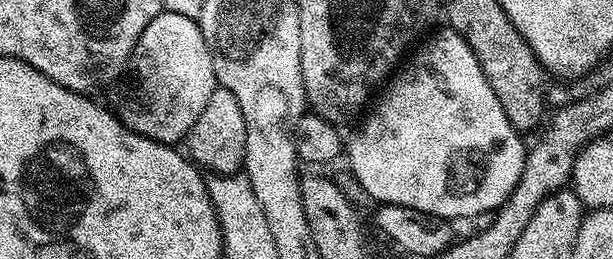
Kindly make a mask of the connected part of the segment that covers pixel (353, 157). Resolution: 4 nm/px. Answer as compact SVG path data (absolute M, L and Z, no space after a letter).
M451 28L443 29L438 31L437 34L429 33L415 47L415 50L417 49L416 55L414 55L414 50L411 57L391 75L390 81L379 91L379 94L381 93L380 99L378 99L379 94L375 99L375 102L377 101L376 107L374 107L374 102L371 109L367 111L367 114L369 114L368 119L364 122L364 130L358 131L349 142L347 139L346 158L348 154L348 166L352 169L352 174L356 177L357 184L370 197L377 198L375 200L377 203L402 204L406 208L418 208L427 214L436 214L440 218L449 220L476 218L479 214L488 216L499 210L503 202L510 196L510 192L514 192L514 184L518 184L518 176L522 176L526 142L524 146L523 140L520 139L523 137L512 127L510 120L506 120L506 112L502 112L502 104L498 104L498 96L494 96L494 88L490 88L490 83L486 81L486 76L482 76L482 68L478 68L478 60L474 56L474 52L470 52L470 44L466 44L466 40L462 40L462 36L458 36L458 32L454 32Z

